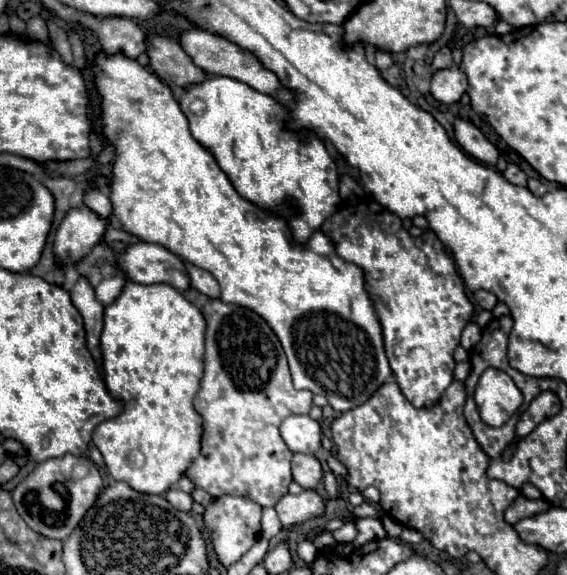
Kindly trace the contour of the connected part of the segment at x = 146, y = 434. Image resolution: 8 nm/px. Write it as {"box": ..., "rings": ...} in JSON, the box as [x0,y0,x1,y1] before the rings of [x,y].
{"box":[93,282,203,494],"rings":[[[127,282],[113,304],[105,306],[101,332],[101,358],[105,384],[109,392],[125,402],[123,414],[101,422],[93,432],[93,444],[105,458],[107,470],[115,480],[131,484],[137,492],[165,494],[191,460],[199,456],[199,436],[203,434],[199,414],[193,408],[193,398],[203,378],[203,314],[175,288],[145,286]]]}

